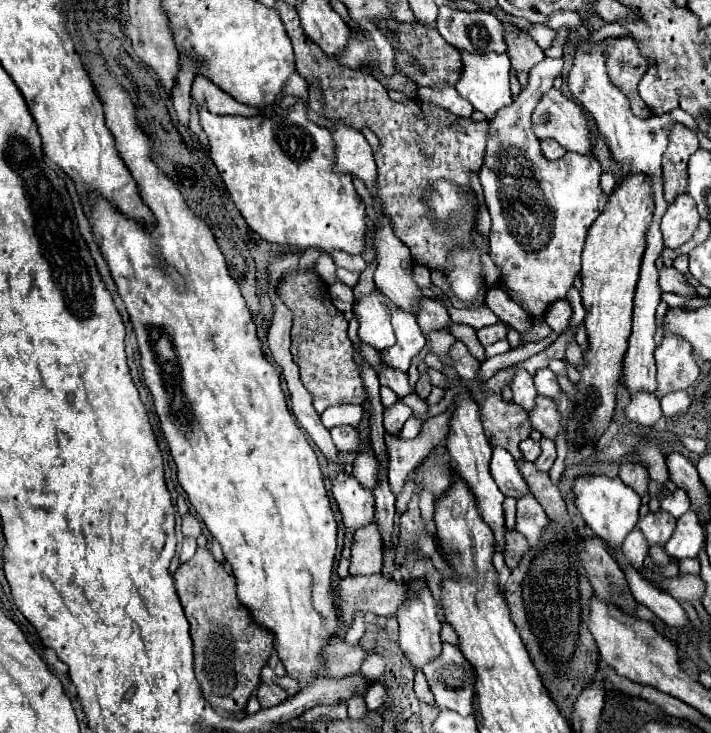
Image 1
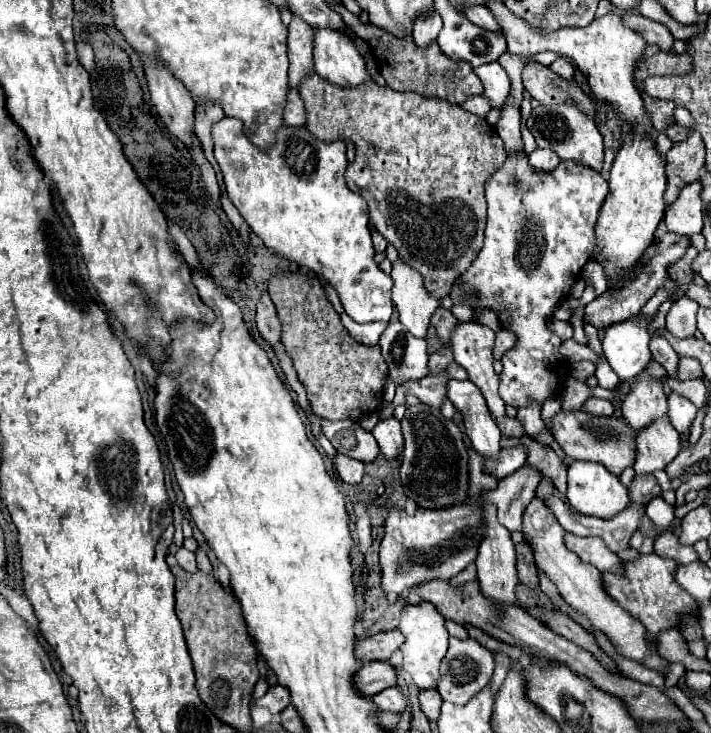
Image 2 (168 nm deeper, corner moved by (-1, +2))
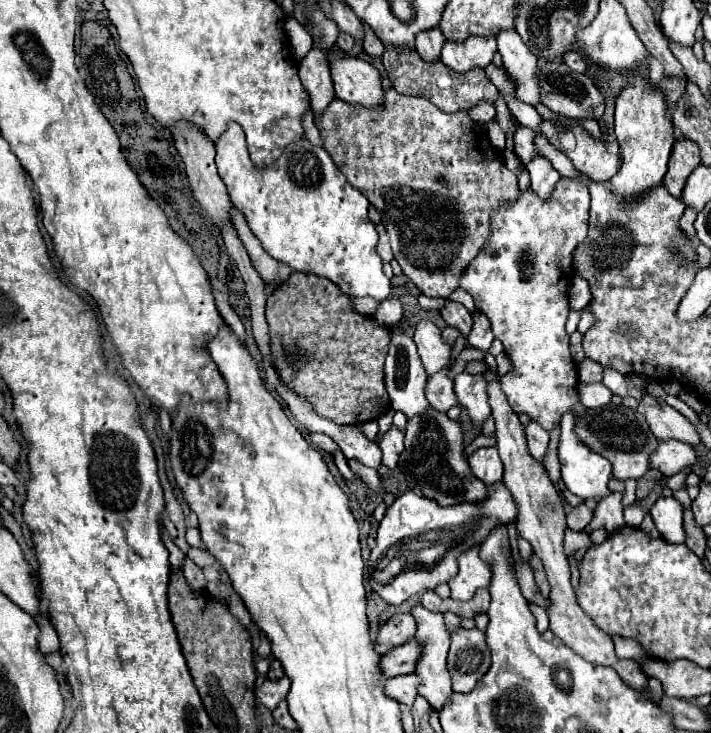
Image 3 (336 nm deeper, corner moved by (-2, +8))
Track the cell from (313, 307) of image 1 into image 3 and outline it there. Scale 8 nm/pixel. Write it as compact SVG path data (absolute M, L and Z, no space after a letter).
M293 272L267 300L267 322L271 326L273 362L279 368L283 380L301 396L305 396L313 408L337 422L337 424L363 424L377 420L389 410L389 396L385 390L385 354L389 346L389 328L377 326L367 316L351 310L349 296L345 296L337 284L315 274Z

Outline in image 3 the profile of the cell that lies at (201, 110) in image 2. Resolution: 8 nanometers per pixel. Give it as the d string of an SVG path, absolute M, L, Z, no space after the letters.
M231 206L229 212L231 212L231 220L233 220L233 224L235 224L237 232L239 232L239 238L241 238L241 242L245 244L245 248L247 248L247 252L249 252L249 256L251 256L251 262L253 262L255 270L261 274L261 278L263 278L265 282L277 280L277 278L279 278L277 260L271 258L271 256L261 248L259 240L255 240L253 232L247 228L247 222L245 222L245 218L241 216L241 212L235 210L233 206Z

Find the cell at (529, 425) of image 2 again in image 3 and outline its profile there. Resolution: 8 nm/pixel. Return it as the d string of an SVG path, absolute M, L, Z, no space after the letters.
M531 420L525 426L525 436L527 436L527 446L529 446L531 456L541 462L549 446L549 432L543 430L539 424L535 424L535 420Z

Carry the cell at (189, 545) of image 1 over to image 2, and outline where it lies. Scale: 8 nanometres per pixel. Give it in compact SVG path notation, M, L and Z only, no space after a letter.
M180 548L178 552L176 552L176 560L178 560L178 566L180 568L184 568L186 572L190 572L190 574L194 574L198 568L196 568L196 556L192 554L192 552L188 552L186 548Z

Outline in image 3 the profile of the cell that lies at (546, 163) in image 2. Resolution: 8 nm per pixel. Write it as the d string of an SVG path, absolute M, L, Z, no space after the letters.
M535 156L527 164L527 170L531 174L531 188L537 192L537 196L549 198L549 194L553 192L557 180L561 178L559 172L553 168L553 164L543 156Z

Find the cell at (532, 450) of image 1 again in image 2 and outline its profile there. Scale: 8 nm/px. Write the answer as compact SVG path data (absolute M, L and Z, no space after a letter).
M514 446L508 450L500 450L498 458L484 458L484 472L494 476L496 480L502 480L504 476L520 470L526 464L526 448Z

